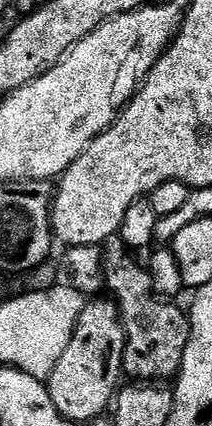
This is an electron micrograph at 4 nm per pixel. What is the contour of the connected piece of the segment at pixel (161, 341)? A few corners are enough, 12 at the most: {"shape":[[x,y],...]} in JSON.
{"shape":[[108,250],[105,291],[127,344],[123,374],[174,380],[191,320],[134,254]]}

